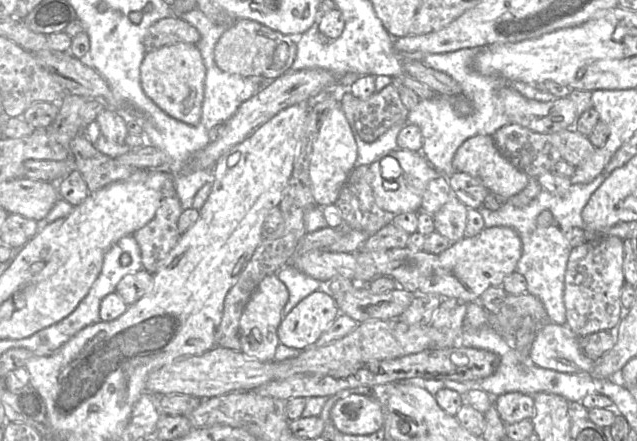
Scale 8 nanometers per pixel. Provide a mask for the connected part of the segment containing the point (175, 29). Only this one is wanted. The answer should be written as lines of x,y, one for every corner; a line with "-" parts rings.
168,17
152,24
144,36
145,52
175,43
196,45
200,40
198,30
179,17

